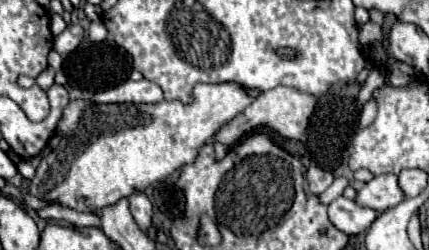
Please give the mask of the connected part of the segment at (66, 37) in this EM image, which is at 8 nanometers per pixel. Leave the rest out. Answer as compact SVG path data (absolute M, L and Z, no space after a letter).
M71 23L71 25L67 25L67 29L61 35L57 35L53 39L53 49L57 49L57 53L66 60L71 51L77 49L81 39L83 39L83 27Z

